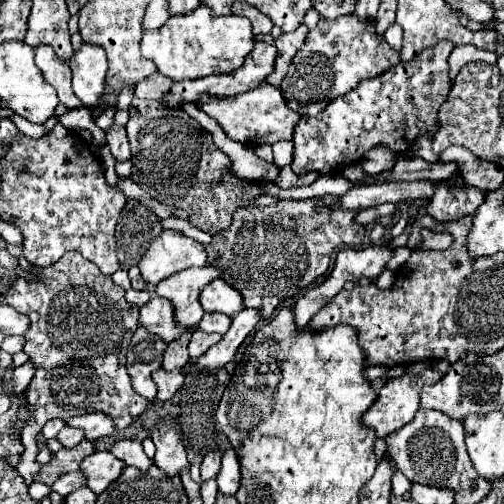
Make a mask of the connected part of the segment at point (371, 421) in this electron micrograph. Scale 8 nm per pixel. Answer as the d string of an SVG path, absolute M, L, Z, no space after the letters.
M401 375L399 379L389 379L375 403L365 411L363 425L375 429L377 437L387 437L391 431L407 425L419 409L417 377Z

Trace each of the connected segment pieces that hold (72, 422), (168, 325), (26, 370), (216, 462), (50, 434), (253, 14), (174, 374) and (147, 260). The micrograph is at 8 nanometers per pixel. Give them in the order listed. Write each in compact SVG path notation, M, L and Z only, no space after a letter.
M87 413L87 415L79 415L79 417L71 417L67 421L67 425L83 429L87 441L95 441L99 437L115 433L113 421L109 417L103 417L103 413Z
M153 297L147 305L141 307L139 327L145 327L149 333L157 335L165 343L171 343L181 331L187 331L175 325L173 313L171 313L171 301L163 297Z
M30 360L19 367L15 367L11 381L3 383L3 395L11 395L17 399L27 389L29 379L32 379L34 374L35 367Z
M219 451L207 453L207 455L203 457L203 463L201 463L201 477L203 477L203 481L217 477L219 465L221 465L221 453L219 453Z
M51 419L51 421L47 421L45 427L41 429L41 435L43 435L45 439L53 439L61 427L65 427L63 421L59 421L59 419Z
M243 3L243 7L241 7L241 15L247 17L247 19L251 21L251 25L253 25L253 37L257 37L257 35L265 35L265 33L271 33L273 23L271 23L271 19L269 19L267 15L263 15L259 9L251 7L249 3Z
M157 369L153 373L153 381L157 383L157 401L169 401L175 395L175 391L183 385L185 373L183 369L173 369L173 371Z
M163 231L139 261L143 279L151 285L187 267L205 267L205 247L179 231Z

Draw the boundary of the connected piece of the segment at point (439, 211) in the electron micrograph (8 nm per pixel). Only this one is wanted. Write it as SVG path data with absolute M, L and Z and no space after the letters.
M439 185L439 189L435 189L435 197L427 203L425 211L439 223L447 223L447 221L455 221L467 215L475 215L479 205L483 203L483 193L475 187L471 189L463 189L463 185L459 185L459 189L443 189L443 185Z

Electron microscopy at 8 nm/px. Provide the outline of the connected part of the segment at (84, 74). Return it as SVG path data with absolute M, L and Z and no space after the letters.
M81 43L73 53L69 67L73 71L73 91L85 107L95 107L105 97L107 57L99 45Z

